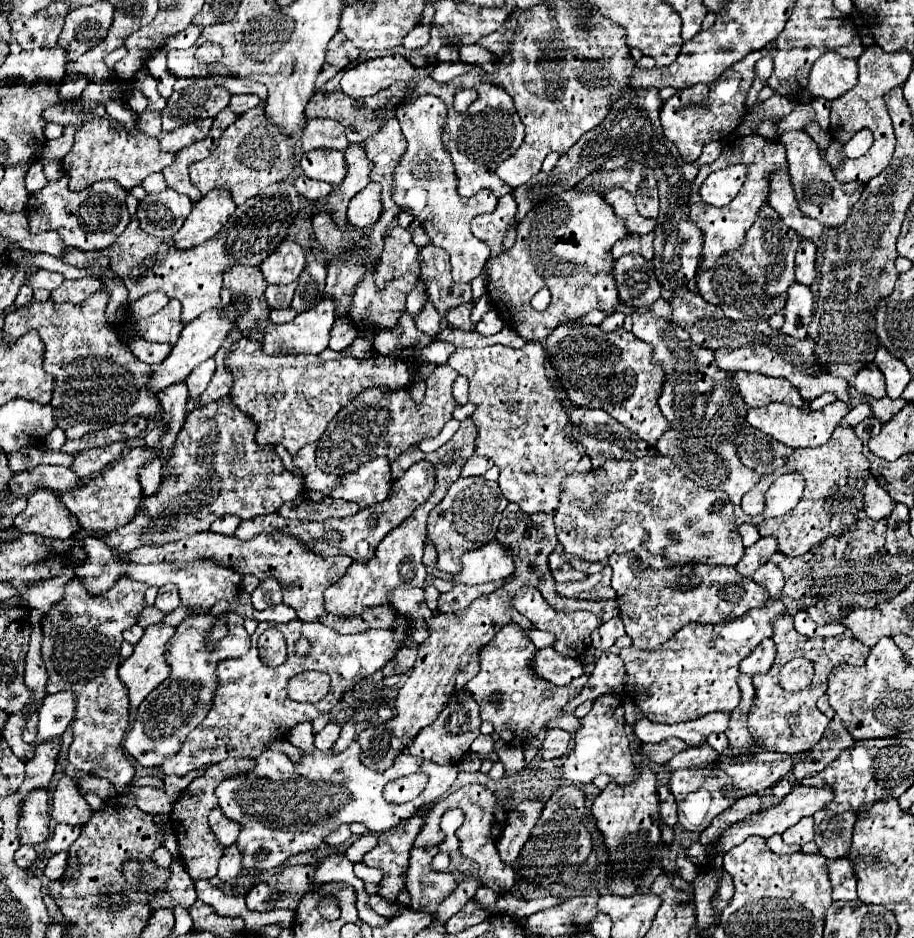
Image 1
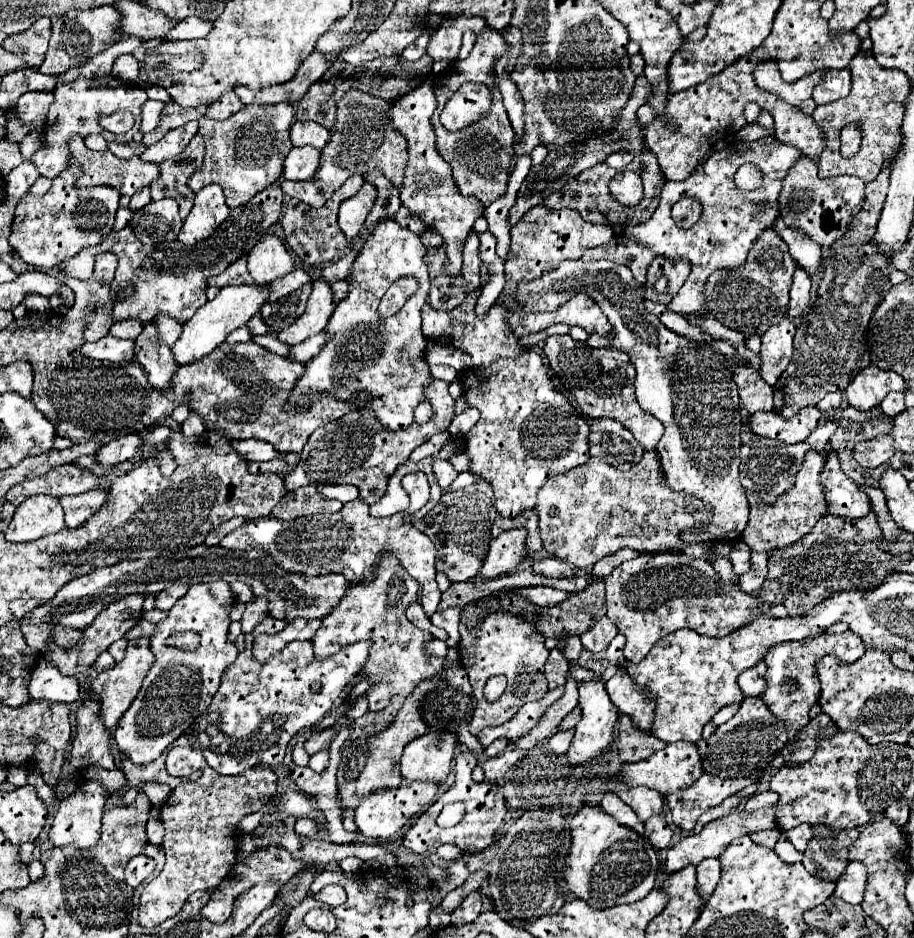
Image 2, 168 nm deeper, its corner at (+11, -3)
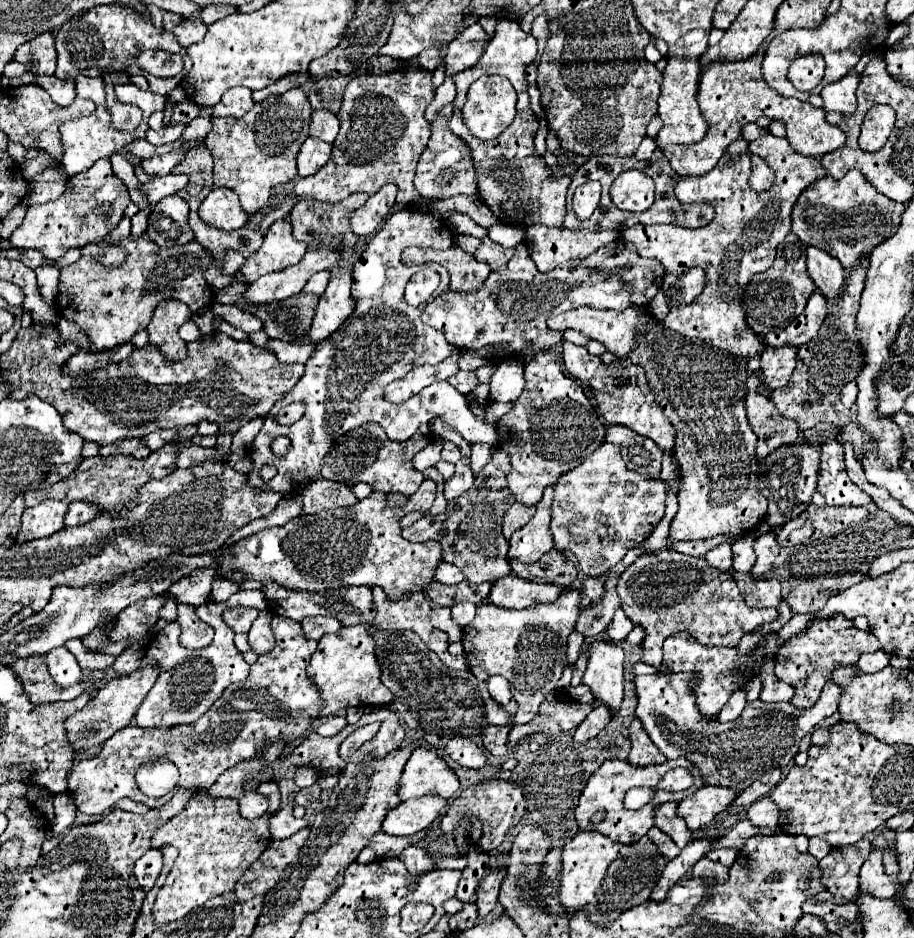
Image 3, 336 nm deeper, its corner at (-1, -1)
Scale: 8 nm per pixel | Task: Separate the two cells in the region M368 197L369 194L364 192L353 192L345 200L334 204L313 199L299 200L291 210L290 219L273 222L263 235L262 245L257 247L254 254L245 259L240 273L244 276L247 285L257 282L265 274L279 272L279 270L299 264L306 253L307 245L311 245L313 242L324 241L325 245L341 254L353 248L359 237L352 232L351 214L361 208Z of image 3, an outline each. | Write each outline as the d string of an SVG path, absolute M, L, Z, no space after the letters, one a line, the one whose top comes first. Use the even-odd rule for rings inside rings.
M353 192L345 200L334 204L320 202L313 199L299 200L291 210L290 221L293 226L293 236L298 241L307 245L313 242L324 241L325 245L332 250L337 250L343 254L350 248L353 248L359 237L352 232L350 225L351 214L358 210L368 200L369 194L364 192Z
M290 219L276 220L263 235L262 245L245 259L240 273L247 285L253 284L265 274L299 264L306 250L307 244L294 238Z

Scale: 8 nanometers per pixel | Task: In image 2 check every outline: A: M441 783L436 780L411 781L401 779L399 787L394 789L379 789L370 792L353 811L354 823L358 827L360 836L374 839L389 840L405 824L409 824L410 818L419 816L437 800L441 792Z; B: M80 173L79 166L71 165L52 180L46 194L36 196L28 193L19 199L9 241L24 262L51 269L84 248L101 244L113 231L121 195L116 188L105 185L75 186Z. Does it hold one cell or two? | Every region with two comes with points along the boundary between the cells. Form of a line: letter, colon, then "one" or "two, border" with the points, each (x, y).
A: one
B: one

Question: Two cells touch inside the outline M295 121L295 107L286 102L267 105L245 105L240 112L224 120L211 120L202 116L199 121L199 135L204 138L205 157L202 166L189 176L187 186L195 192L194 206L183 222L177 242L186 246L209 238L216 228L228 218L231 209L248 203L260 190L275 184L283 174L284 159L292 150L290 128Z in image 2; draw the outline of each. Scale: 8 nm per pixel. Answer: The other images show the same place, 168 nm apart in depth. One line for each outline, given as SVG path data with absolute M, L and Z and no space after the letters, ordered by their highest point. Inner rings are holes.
M286 102L245 105L240 112L219 121L202 116L199 135L204 138L205 157L202 166L189 176L188 188L198 193L209 184L216 184L222 188L229 208L248 203L283 174L284 159L292 150L289 135L293 121L295 107Z
M209 184L195 193L193 203L177 237L177 242L186 246L193 246L209 238L228 218L231 210L225 202L222 188L216 184Z

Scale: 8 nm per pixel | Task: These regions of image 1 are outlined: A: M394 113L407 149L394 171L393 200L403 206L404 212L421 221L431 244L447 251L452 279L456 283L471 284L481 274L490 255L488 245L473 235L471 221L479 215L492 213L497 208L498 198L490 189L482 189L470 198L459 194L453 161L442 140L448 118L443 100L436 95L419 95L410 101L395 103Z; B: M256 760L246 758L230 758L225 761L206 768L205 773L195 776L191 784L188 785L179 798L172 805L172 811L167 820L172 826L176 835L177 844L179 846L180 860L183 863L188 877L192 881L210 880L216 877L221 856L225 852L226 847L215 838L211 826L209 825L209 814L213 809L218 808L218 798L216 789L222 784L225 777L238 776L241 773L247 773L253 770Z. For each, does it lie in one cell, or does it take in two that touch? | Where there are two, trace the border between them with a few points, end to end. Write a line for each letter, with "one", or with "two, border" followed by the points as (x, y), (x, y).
A: one
B: one

